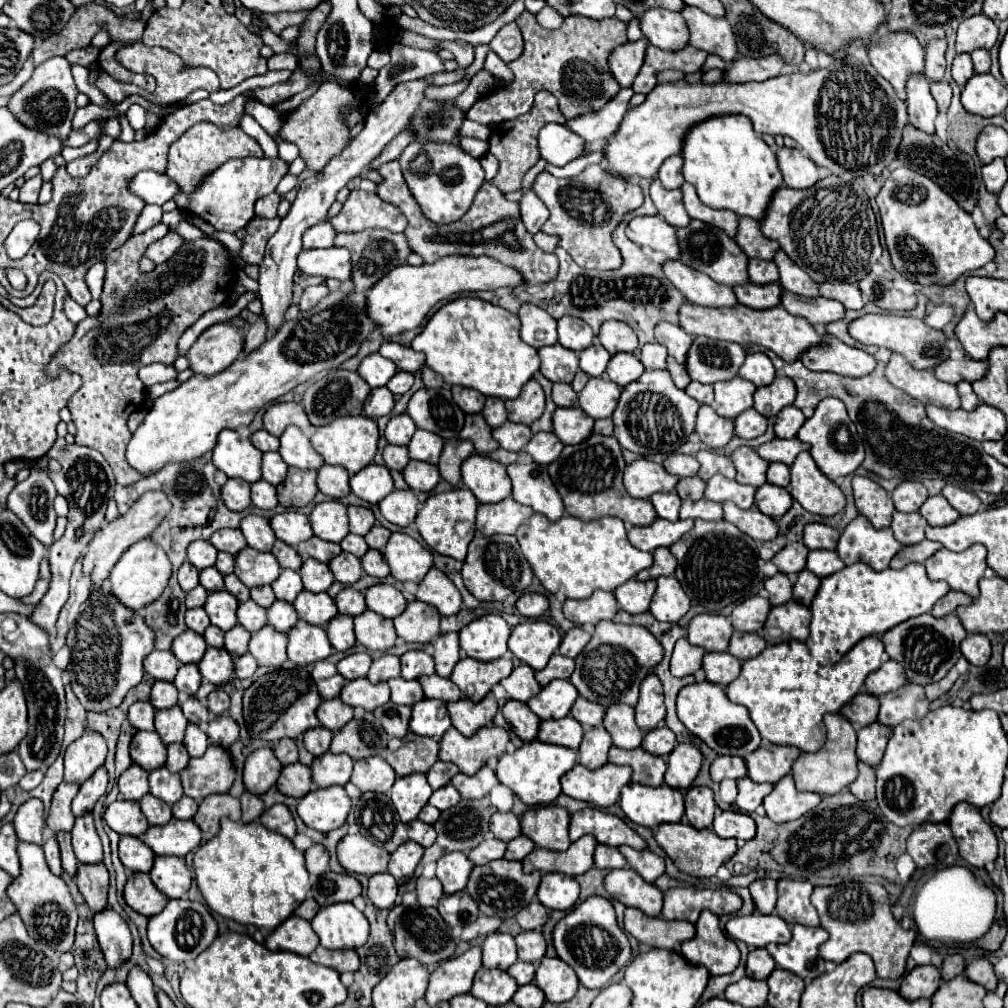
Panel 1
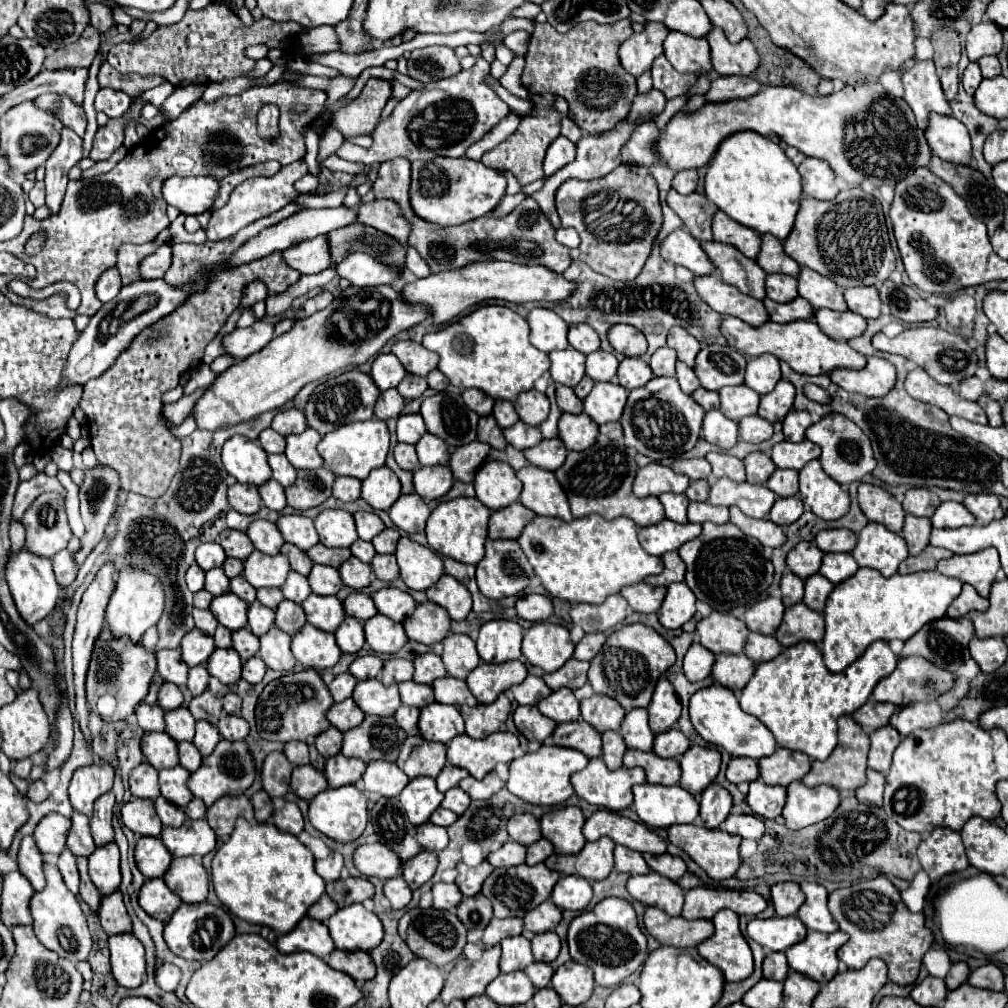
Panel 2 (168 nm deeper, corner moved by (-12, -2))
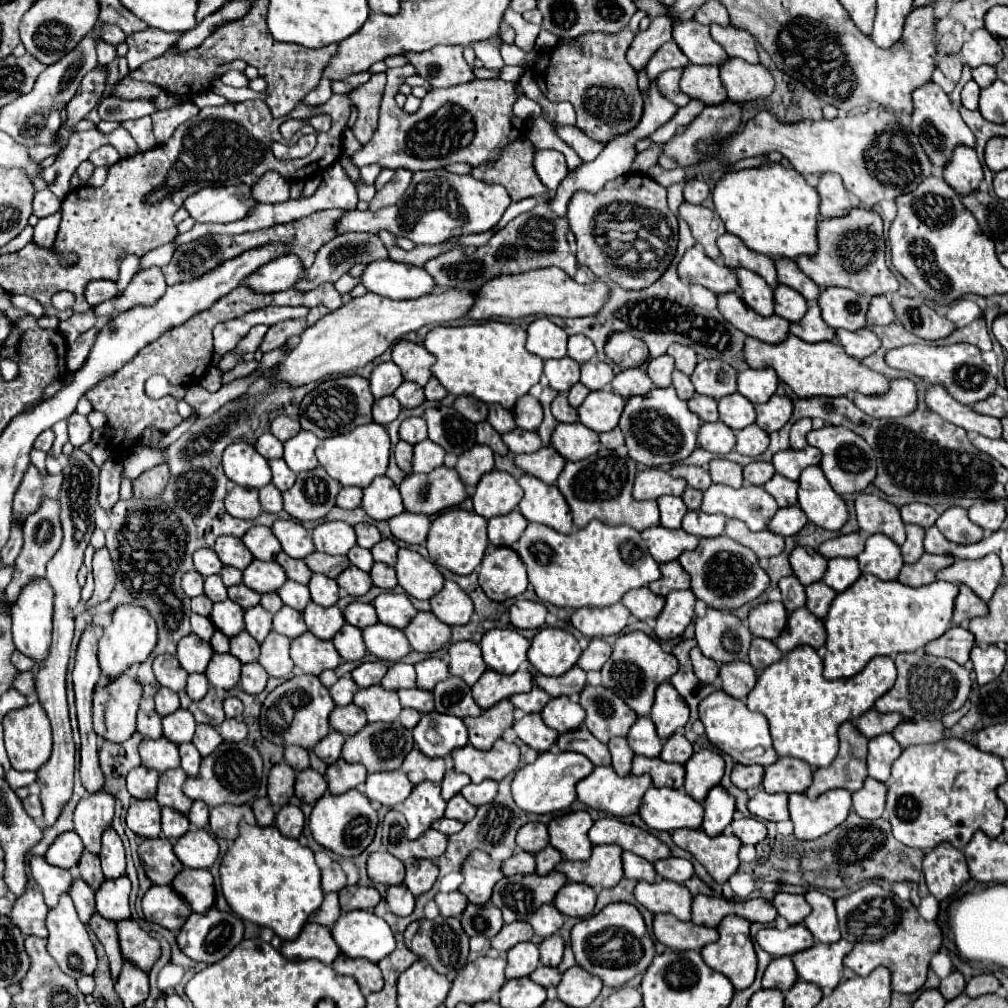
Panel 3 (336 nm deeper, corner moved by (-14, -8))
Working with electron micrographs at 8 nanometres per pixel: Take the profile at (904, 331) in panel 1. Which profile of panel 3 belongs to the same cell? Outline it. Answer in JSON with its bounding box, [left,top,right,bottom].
[886,343,996,405]

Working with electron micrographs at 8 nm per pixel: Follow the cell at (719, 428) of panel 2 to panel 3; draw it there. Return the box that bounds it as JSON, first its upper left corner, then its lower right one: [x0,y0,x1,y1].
[698,421,736,455]

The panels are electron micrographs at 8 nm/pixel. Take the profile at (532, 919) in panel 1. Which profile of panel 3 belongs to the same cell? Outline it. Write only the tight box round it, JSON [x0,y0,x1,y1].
[530,903,564,937]

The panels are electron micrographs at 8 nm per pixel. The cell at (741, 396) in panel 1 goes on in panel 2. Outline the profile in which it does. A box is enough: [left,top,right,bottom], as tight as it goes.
[718,385,760,421]

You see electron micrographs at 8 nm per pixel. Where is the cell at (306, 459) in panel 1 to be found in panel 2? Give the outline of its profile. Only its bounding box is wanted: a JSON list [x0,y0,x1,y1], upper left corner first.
[286,429,322,469]

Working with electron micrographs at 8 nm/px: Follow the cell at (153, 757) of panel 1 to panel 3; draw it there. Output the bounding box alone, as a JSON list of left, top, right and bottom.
[140,737,180,773]

